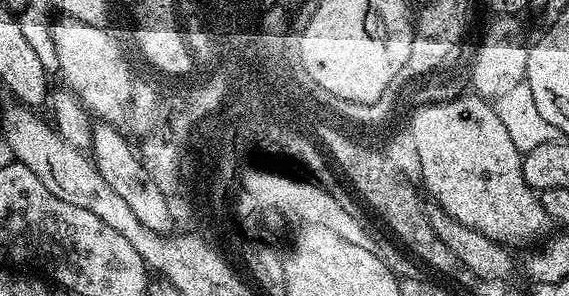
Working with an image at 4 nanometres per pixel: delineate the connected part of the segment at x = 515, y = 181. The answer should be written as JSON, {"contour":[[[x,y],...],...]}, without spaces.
{"contour":[[[461,93],[458,98],[451,99],[449,103],[428,103],[425,107],[415,108],[411,114],[410,147],[419,163],[419,178],[421,180],[424,179],[424,187],[428,190],[428,195],[432,198],[432,201],[434,201],[435,206],[442,208],[454,222],[461,223],[466,229],[477,231],[486,236],[486,238],[492,239],[493,242],[507,245],[509,248],[520,247],[523,243],[533,242],[532,244],[535,244],[537,242],[535,239],[538,238],[539,235],[545,234],[544,236],[547,236],[549,234],[550,224],[546,217],[546,209],[542,209],[542,205],[540,204],[539,194],[526,185],[524,174],[520,172],[522,153],[515,147],[513,141],[510,141],[510,135],[506,131],[505,126],[502,125],[502,122],[499,121],[498,114],[495,113],[493,104],[489,102],[489,100],[481,98],[475,93]]]}

